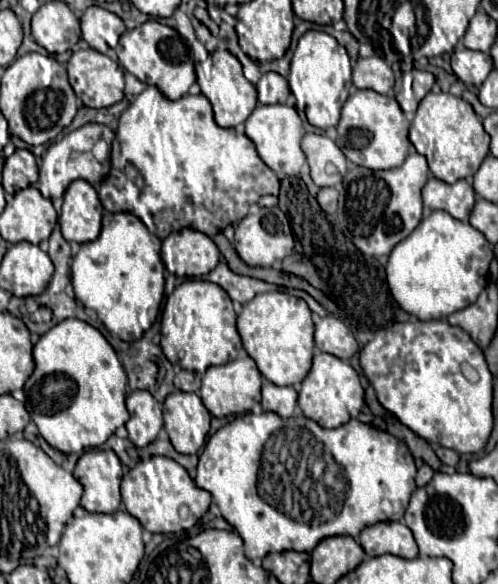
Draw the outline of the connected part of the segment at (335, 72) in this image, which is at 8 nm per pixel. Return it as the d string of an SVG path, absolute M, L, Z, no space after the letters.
M307 31L293 53L291 73L289 73L289 89L295 95L295 109L305 113L307 121L313 127L329 129L337 125L341 107L349 97L351 87L351 63L345 47L341 47L335 37L325 31Z

